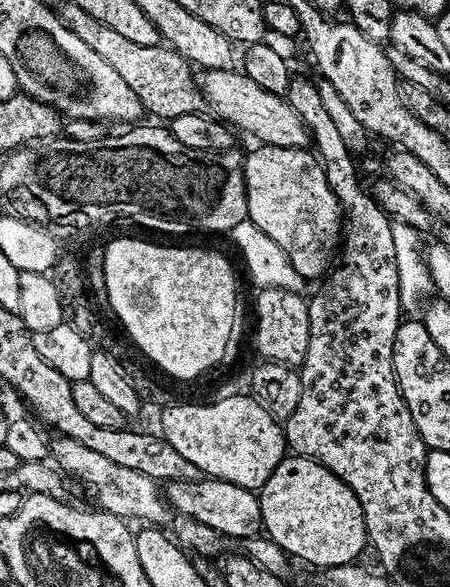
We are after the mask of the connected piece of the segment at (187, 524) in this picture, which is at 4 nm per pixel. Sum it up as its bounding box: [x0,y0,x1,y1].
[50,435,223,555]

